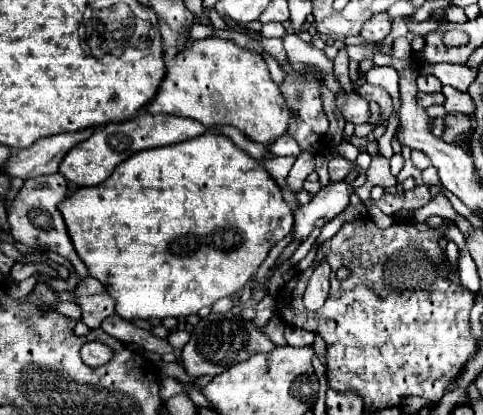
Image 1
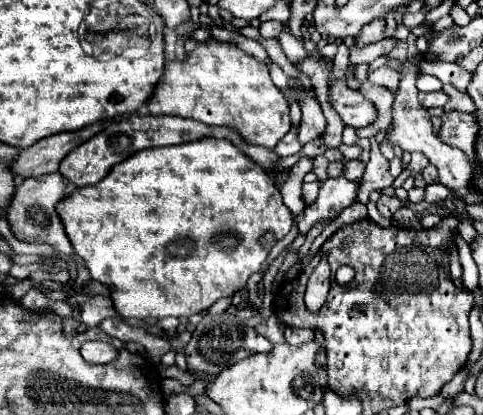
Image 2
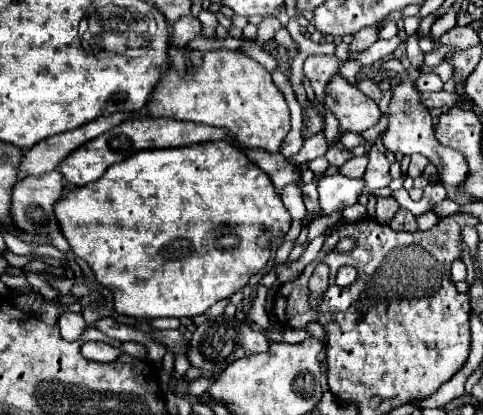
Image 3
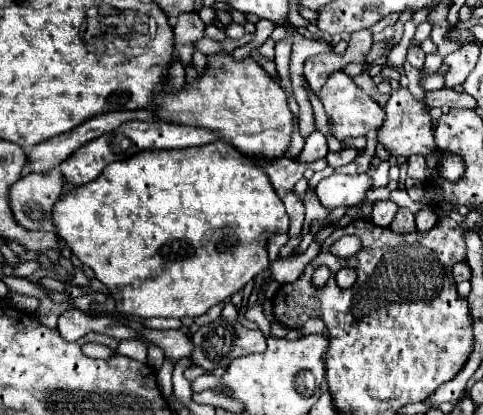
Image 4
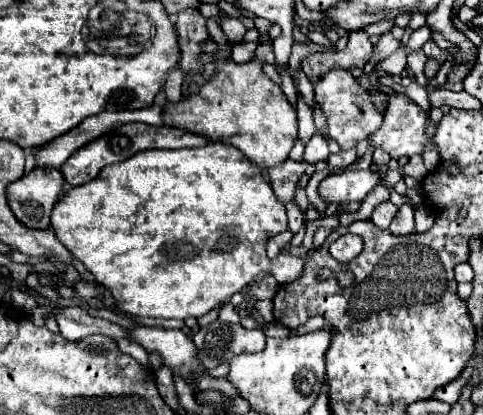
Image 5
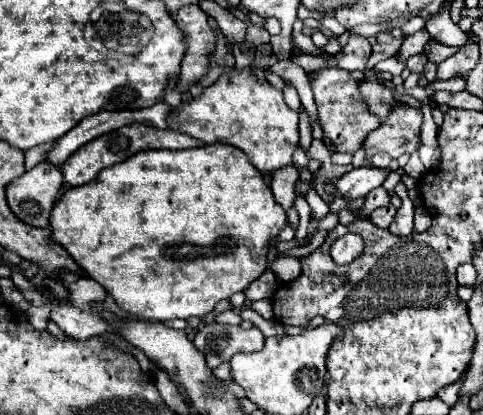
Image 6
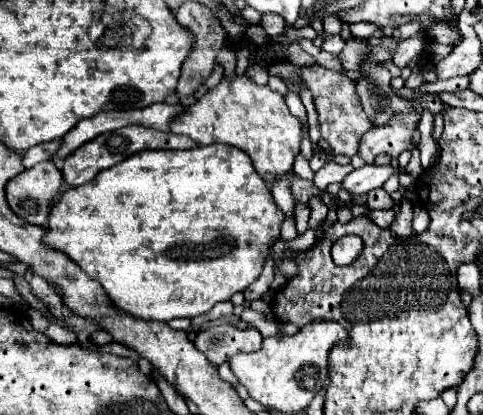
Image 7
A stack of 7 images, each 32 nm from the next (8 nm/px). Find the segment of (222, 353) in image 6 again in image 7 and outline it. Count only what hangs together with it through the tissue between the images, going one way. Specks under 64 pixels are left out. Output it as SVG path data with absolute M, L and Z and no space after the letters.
M212 324L198 332L194 344L212 364L222 364L238 352L256 352L262 346L262 336L256 328L240 330L232 324Z

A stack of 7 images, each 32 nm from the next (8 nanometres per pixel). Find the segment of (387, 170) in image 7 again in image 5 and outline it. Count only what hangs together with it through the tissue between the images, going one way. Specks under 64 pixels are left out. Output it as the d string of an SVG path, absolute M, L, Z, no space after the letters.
M352 170L352 172L342 172L342 174L332 174L320 182L320 196L326 204L342 202L360 202L366 198L366 194L380 184L378 170Z

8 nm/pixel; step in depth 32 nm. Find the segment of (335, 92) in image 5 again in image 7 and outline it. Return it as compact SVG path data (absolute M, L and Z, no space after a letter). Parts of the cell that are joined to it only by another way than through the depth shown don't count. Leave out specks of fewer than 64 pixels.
M304 66L300 70L300 78L302 78L302 82L292 82L286 78L284 78L284 82L286 82L288 90L292 90L296 94L300 94L302 88L308 88L312 92L312 100L314 100L314 106L318 112L320 134L328 142L330 152L334 156L354 156L358 152L360 136L372 128L372 122L364 114L360 100L356 96L354 82L350 78L346 78L342 72L326 70L322 66Z

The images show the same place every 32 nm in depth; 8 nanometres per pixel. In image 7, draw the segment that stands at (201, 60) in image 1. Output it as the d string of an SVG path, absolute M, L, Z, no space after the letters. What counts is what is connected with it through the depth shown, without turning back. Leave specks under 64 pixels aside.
M246 76L222 80L216 88L208 90L208 94L172 122L172 132L190 136L198 144L224 142L244 150L252 158L256 172L268 184L292 172L302 140L300 122L290 114L282 94L268 86L256 86Z

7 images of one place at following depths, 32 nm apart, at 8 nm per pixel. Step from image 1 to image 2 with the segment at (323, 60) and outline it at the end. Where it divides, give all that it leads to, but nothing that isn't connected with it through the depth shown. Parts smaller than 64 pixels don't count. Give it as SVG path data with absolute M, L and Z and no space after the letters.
M282 32L280 36L278 36L278 40L280 40L280 46L282 46L282 50L286 52L286 56L288 56L288 60L290 62L296 62L296 60L304 60L304 58L318 58L320 54L308 54L304 48L302 48L302 44L290 34L290 32Z

